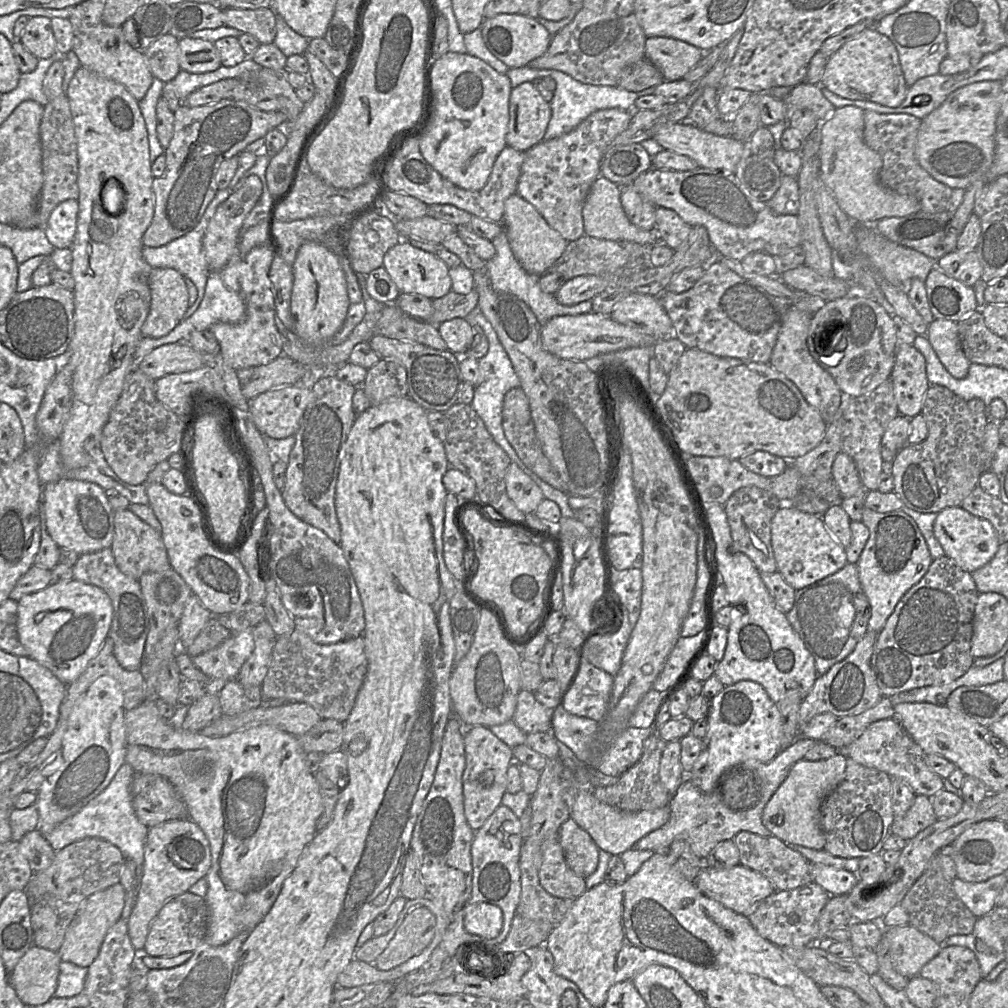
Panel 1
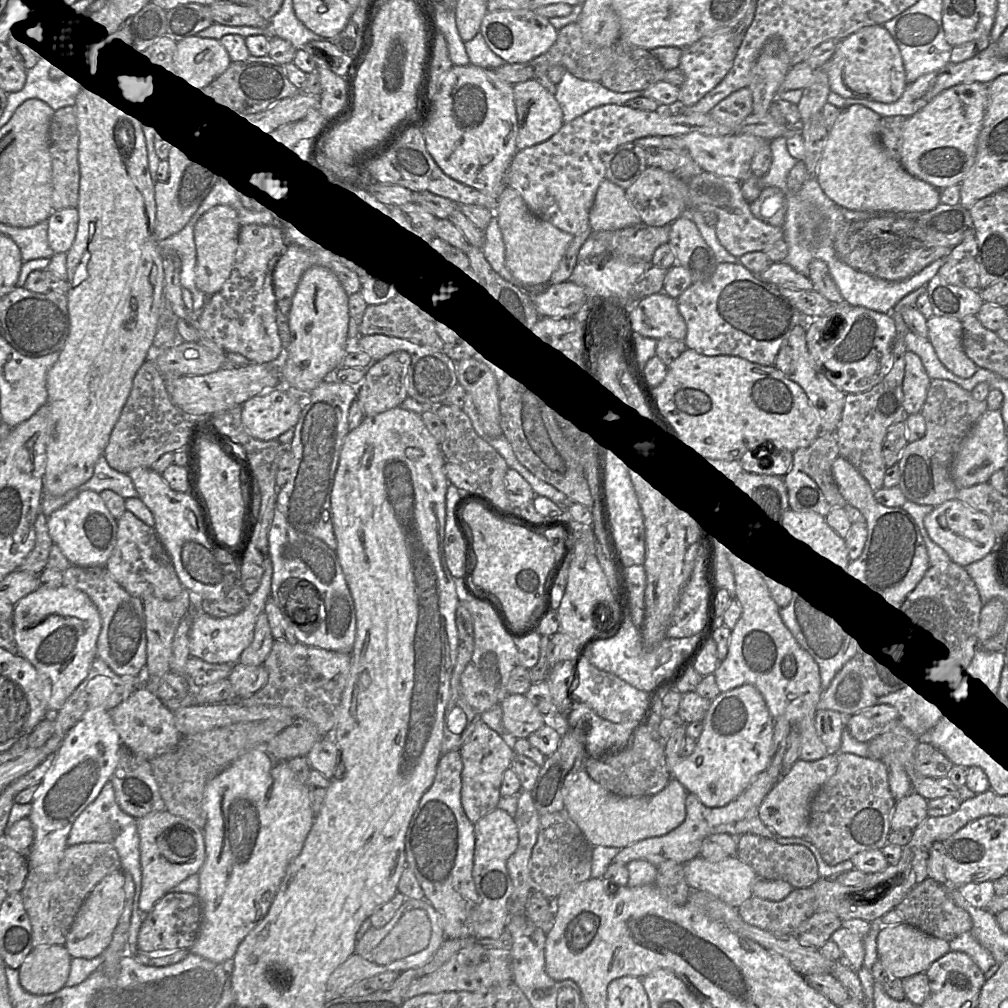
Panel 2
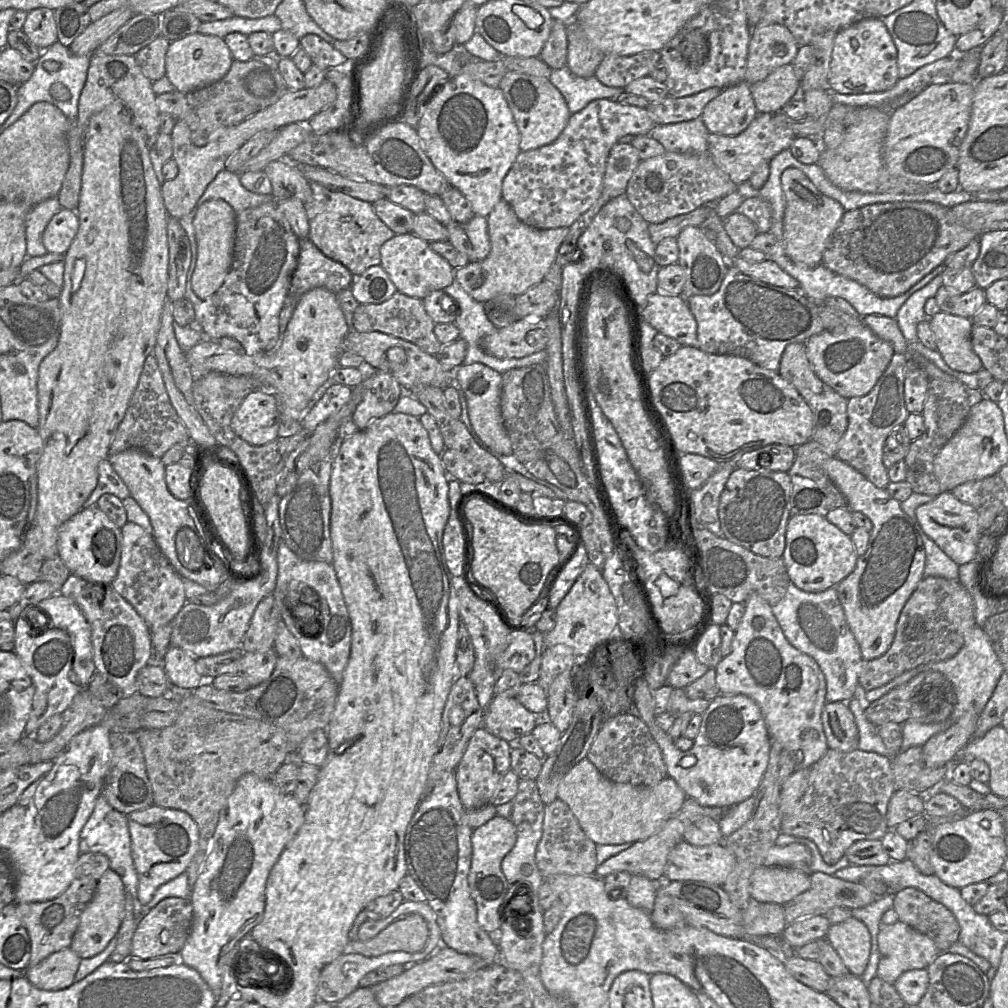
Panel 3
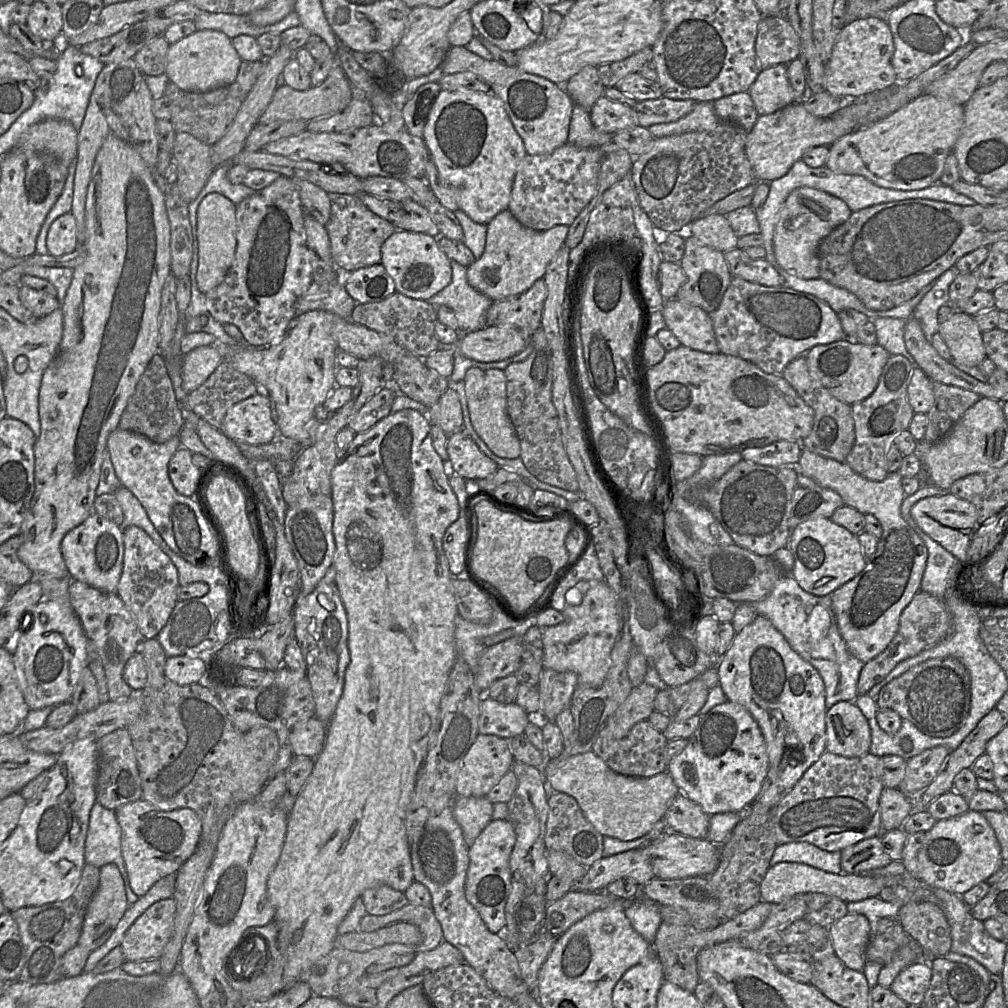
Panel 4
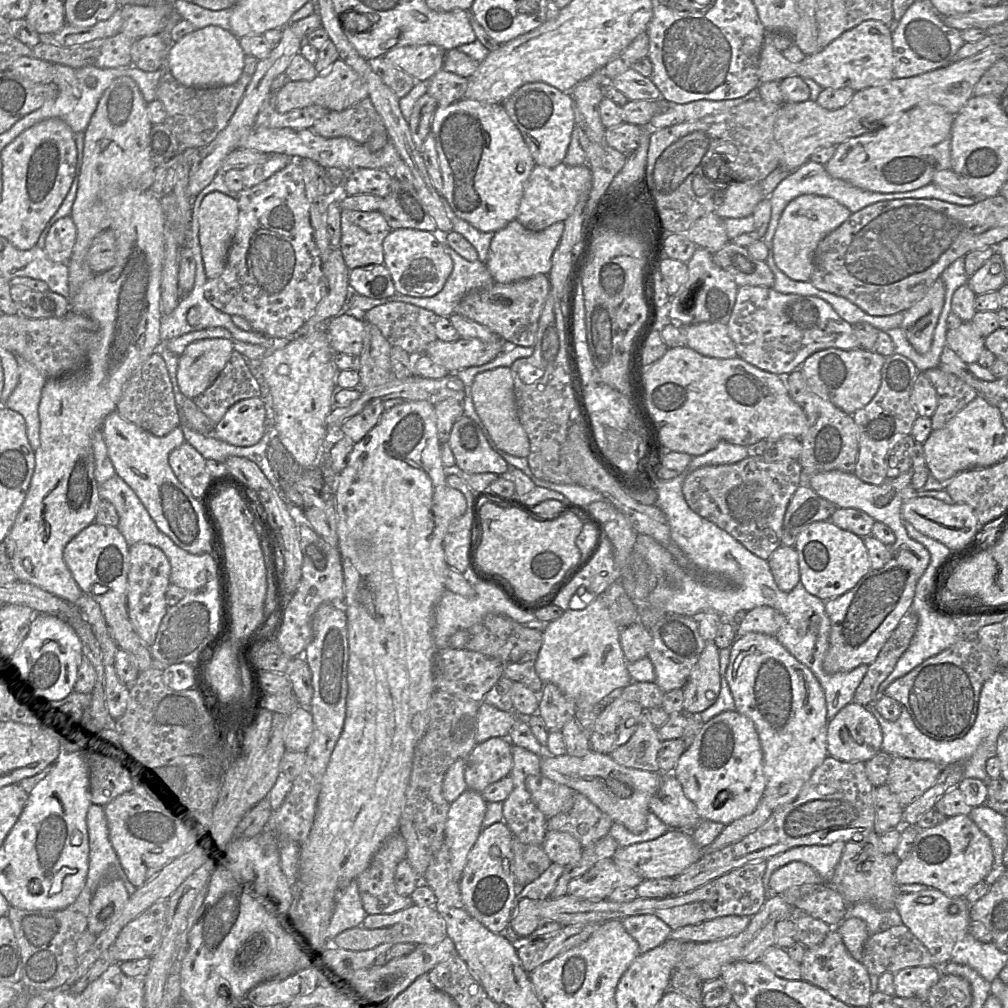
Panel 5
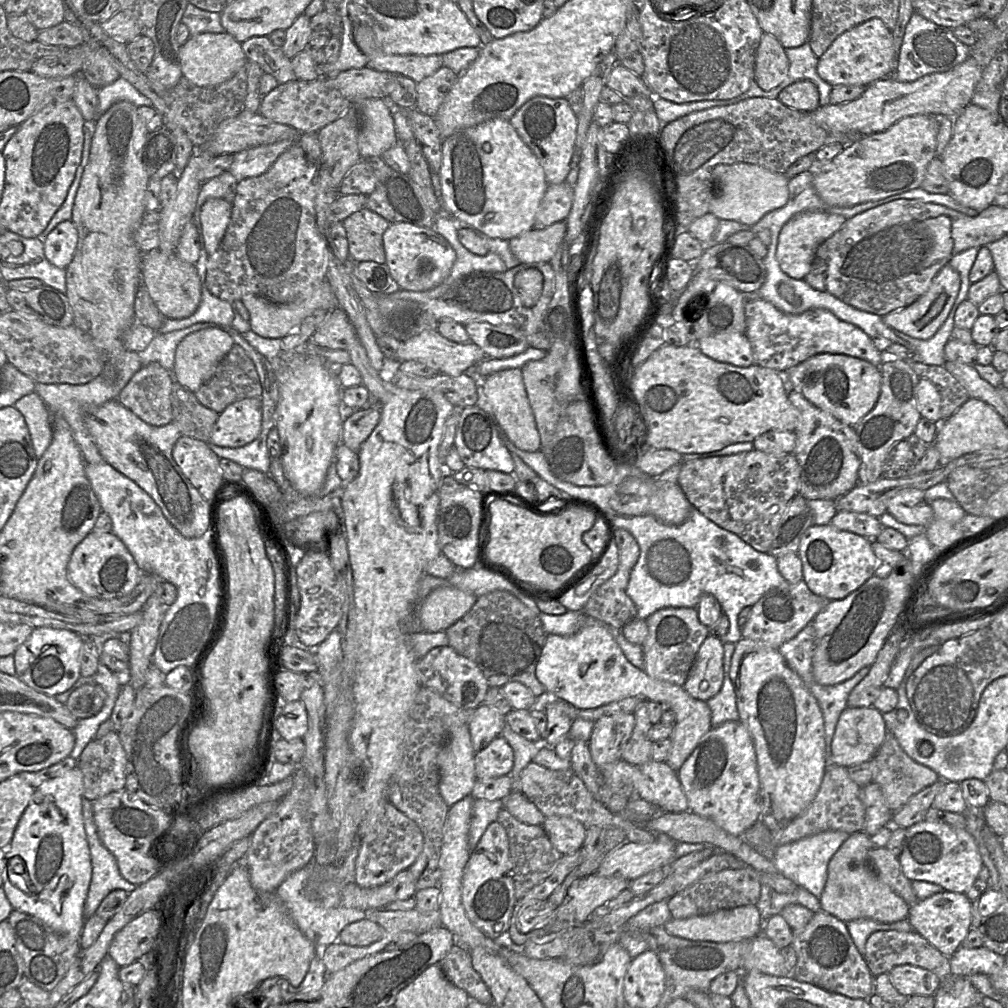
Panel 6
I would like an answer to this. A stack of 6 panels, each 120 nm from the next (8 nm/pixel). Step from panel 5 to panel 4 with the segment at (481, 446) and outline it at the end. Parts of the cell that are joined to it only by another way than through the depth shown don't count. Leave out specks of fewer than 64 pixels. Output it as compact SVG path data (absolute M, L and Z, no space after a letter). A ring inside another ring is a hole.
M463 429L448 436L447 453L454 473L464 480L484 479L499 469Z

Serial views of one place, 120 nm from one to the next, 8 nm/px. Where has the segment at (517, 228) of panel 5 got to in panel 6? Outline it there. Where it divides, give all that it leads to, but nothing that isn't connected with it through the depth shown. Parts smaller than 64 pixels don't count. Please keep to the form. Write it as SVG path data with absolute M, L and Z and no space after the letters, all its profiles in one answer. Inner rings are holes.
M558 221L544 229L531 229L508 240L519 263L550 262L566 234L566 222Z

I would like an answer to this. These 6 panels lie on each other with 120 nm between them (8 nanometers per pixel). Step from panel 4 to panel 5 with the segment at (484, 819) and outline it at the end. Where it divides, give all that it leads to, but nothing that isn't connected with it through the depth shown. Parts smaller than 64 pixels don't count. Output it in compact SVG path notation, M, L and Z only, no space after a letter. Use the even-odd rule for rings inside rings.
M467 789L449 806L447 821L445 825L444 845L449 852L450 863L455 878L461 878L467 857L481 831L482 822L485 817L487 802L481 793Z

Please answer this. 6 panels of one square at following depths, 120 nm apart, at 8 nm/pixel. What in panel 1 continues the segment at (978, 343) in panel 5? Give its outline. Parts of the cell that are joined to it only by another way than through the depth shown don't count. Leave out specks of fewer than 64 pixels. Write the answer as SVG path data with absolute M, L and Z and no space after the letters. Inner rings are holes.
M933 319L927 326L926 336L946 370L954 378L965 378L971 363L961 348L957 322Z

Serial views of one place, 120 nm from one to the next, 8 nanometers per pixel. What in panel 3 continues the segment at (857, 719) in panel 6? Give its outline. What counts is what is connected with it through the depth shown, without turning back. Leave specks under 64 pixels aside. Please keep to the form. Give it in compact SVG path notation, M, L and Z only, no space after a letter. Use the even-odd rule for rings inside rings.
M826 702L821 719L828 748L843 752L858 749L859 731L847 703Z

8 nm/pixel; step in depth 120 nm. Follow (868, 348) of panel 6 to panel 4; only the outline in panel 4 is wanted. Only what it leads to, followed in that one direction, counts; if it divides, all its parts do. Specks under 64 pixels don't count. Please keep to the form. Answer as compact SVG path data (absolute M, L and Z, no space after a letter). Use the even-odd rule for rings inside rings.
M733 277L719 307L709 314L719 353L747 360L773 375L782 375L791 361L816 345L847 339L838 314L827 303L786 285L763 286Z

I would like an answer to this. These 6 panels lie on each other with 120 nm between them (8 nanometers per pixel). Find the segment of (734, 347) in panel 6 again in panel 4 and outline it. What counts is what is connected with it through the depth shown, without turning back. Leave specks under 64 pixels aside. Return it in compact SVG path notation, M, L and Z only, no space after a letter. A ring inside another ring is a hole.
M677 298L666 300L661 310L666 328L678 338L681 345L704 353L719 353L709 313Z

